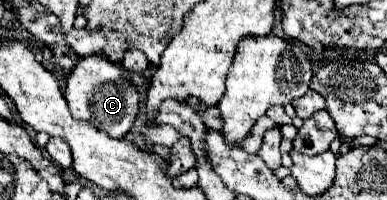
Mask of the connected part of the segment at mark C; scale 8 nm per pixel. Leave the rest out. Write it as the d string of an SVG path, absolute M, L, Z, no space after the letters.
M99 54L83 56L69 72L65 100L69 102L69 110L75 120L89 122L99 132L107 132L111 138L123 138L131 130L139 112L139 92L129 80L129 72Z

